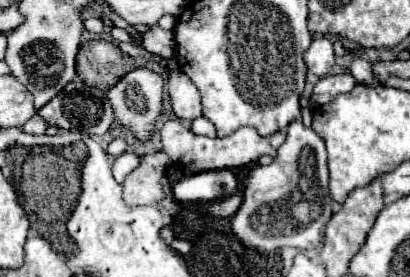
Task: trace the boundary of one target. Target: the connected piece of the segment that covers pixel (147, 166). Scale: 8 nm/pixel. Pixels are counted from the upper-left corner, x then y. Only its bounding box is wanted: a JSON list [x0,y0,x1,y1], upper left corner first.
[124,152,171,206]

